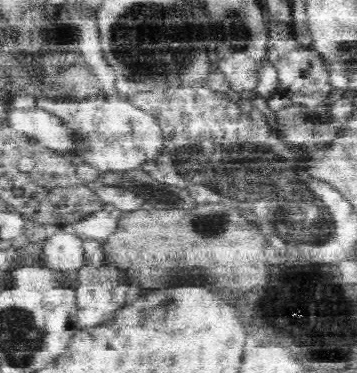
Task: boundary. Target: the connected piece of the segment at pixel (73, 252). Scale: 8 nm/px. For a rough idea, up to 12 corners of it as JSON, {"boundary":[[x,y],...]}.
{"boundary":[[59,228],[45,238],[45,266],[75,271],[83,240]]}

